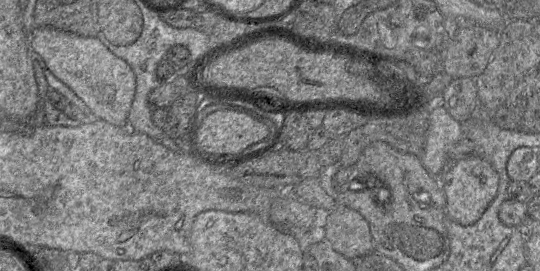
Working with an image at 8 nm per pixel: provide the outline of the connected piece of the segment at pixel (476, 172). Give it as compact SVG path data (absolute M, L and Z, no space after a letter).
M471 156L456 161L452 168L444 175L441 182L446 198L446 216L462 226L476 223L496 197L498 184L498 173L484 159Z

